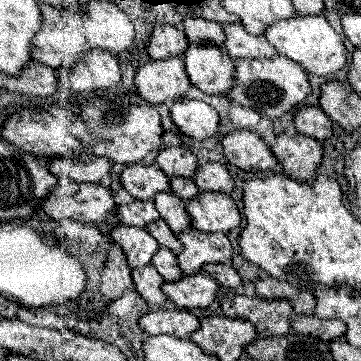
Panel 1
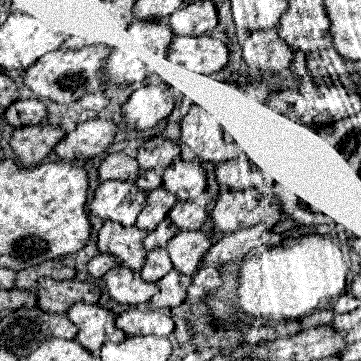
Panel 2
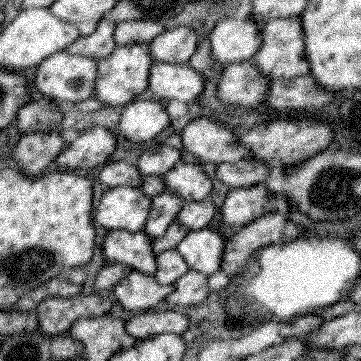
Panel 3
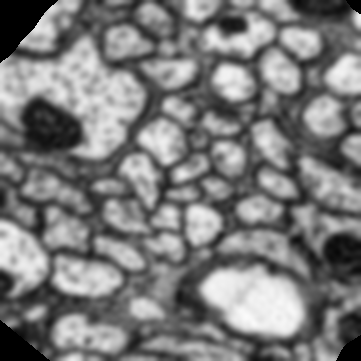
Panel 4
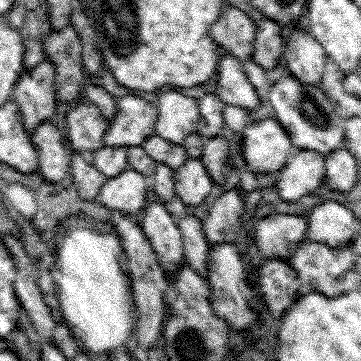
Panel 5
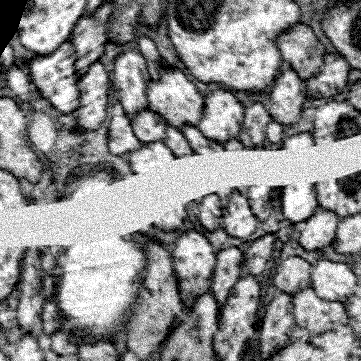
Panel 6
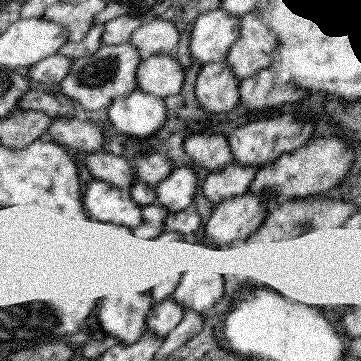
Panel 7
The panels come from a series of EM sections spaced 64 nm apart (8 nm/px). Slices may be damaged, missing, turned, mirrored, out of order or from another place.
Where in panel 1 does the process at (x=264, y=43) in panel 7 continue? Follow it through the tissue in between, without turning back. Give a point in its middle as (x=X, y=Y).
(x=59, y=44)

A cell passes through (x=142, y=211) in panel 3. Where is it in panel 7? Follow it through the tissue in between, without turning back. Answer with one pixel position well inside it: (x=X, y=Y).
(x=106, y=203)

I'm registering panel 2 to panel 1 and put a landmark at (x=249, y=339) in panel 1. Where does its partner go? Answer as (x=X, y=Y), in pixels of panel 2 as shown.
(x=78, y=319)

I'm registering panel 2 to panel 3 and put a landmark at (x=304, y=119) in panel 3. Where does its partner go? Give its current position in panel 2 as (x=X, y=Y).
(x=326, y=88)

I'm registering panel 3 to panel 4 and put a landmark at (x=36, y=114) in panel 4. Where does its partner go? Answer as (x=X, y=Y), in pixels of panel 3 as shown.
(x=3, y=265)

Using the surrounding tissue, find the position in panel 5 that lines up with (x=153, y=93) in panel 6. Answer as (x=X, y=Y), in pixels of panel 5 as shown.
(x=107, y=125)

